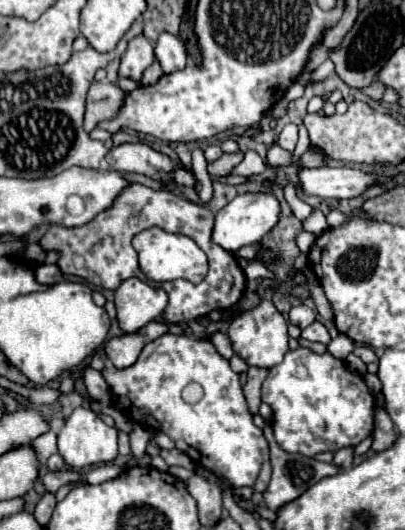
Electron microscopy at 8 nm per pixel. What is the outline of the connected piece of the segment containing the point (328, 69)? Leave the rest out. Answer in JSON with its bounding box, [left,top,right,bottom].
[313,60,335,82]

